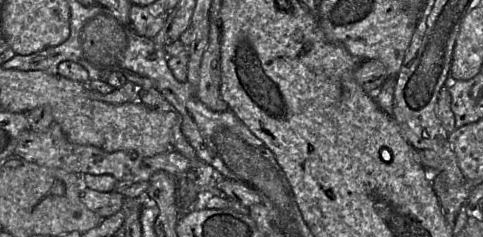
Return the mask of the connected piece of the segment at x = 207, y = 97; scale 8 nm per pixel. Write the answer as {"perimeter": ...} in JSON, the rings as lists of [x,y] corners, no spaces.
{"perimeter":[[[210,21],[209,41],[200,66],[197,97],[214,112],[229,110],[220,94],[220,51],[221,28],[218,22]]]}

